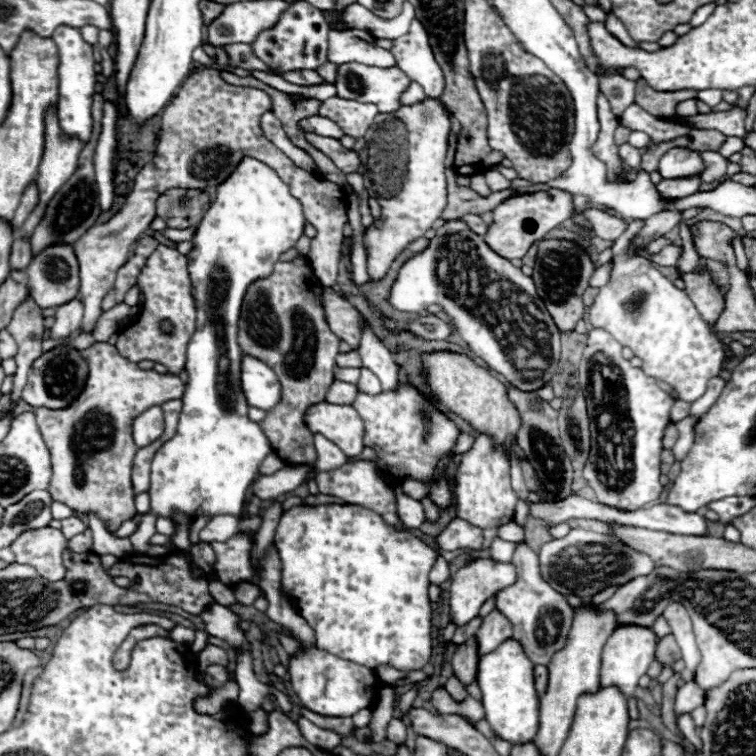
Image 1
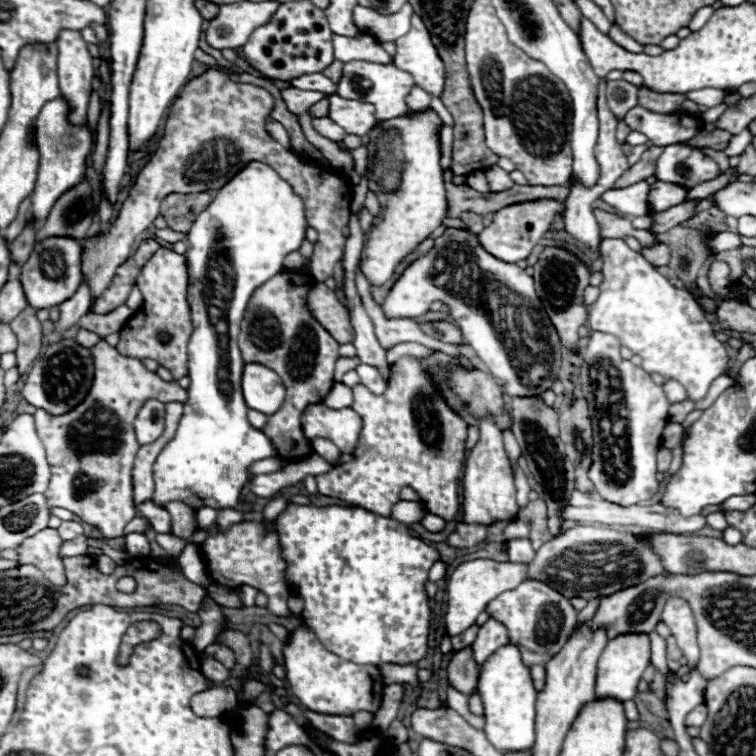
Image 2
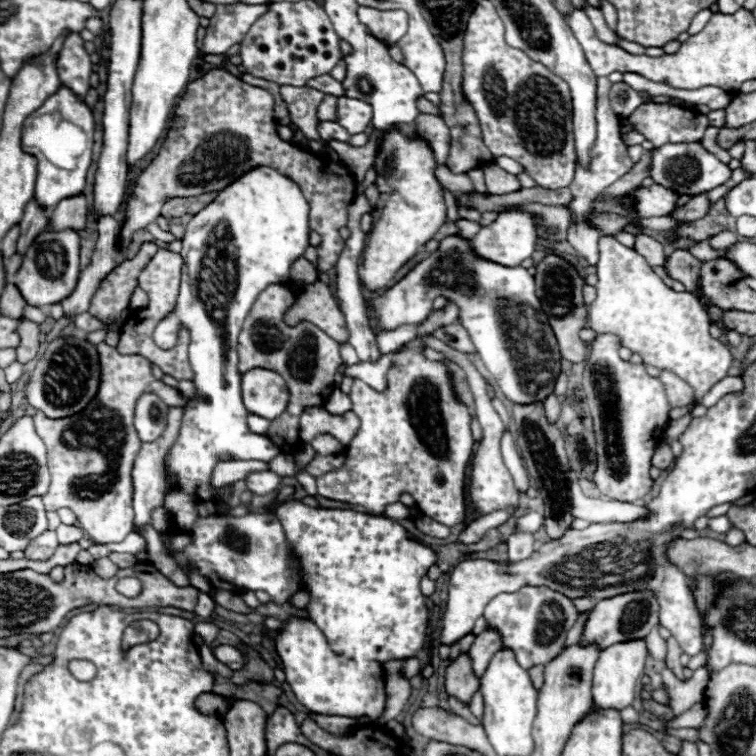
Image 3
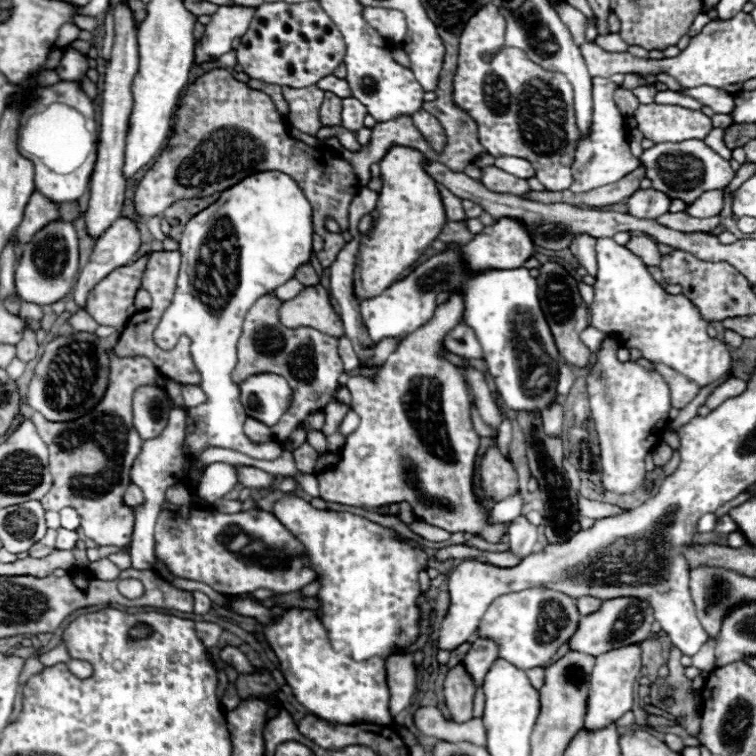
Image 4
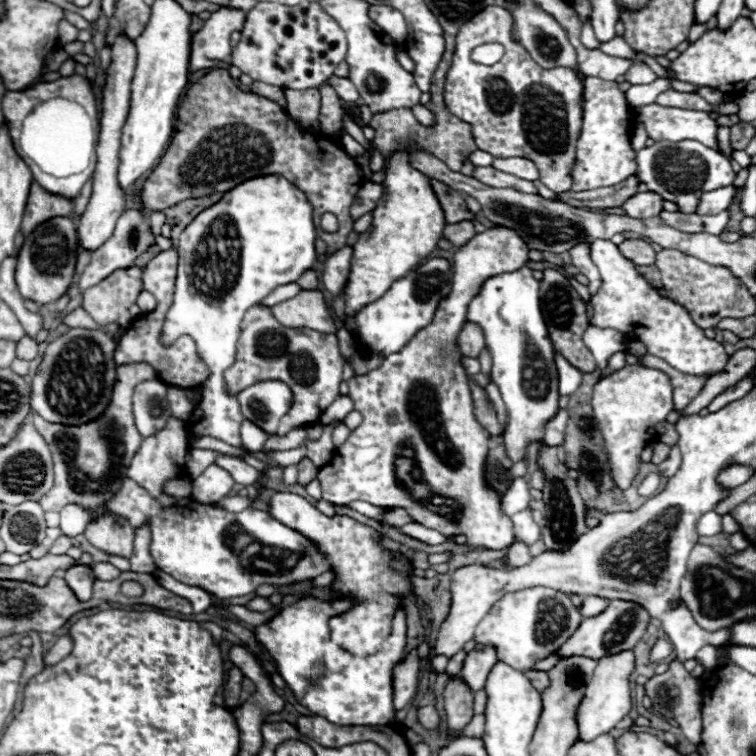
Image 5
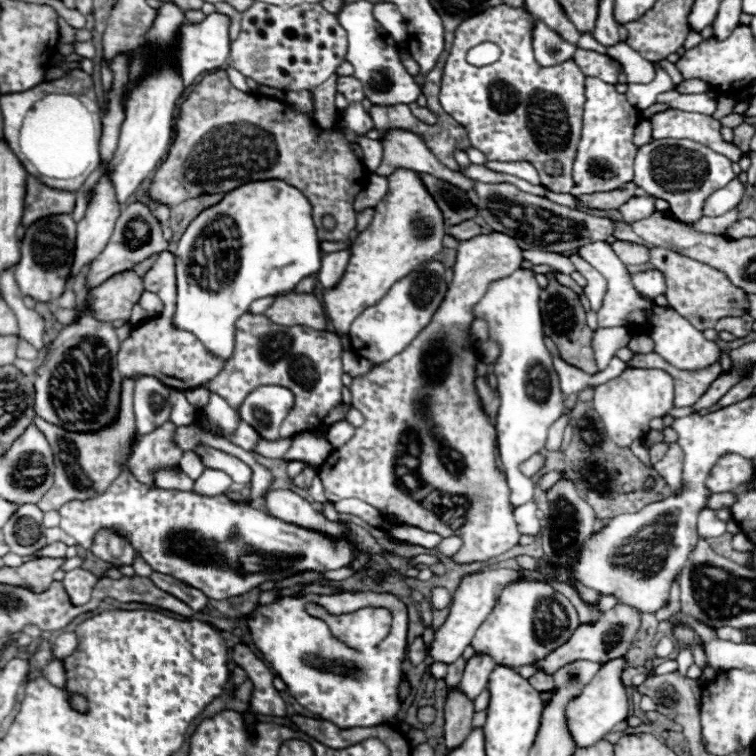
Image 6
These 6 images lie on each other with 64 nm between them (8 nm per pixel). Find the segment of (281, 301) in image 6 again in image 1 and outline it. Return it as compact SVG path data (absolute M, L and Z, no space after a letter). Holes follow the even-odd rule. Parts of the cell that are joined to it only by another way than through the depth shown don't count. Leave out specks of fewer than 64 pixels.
M322 288L322 298L320 298L326 324L330 330L344 342L348 342L354 350L358 348L360 342L360 328L358 328L358 318L360 312L352 308L342 296L338 296L332 288Z

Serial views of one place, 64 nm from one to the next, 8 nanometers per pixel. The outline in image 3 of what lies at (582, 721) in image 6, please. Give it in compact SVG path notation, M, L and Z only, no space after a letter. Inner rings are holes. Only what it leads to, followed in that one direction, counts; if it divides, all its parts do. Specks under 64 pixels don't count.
M632 640L626 644L614 644L614 648L606 648L606 652L600 652L594 668L592 678L592 700L594 708L600 710L624 710L634 702L636 684L642 676L646 660L646 642L644 640Z

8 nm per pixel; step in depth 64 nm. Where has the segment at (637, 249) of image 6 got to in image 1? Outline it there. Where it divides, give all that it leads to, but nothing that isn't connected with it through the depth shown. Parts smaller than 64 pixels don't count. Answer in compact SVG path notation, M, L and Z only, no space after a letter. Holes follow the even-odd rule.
M666 246L666 248L662 248L658 254L652 254L650 260L652 260L654 264L666 266L666 264L674 264L676 258L680 258L680 254L682 254L680 248L676 248L676 246Z

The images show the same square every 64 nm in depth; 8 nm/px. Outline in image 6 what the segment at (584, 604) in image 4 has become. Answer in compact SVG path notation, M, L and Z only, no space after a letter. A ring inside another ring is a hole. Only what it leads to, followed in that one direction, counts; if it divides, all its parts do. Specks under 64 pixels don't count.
M613 595L602 596L598 603L594 606L590 606L592 612L605 612L612 609L620 601Z

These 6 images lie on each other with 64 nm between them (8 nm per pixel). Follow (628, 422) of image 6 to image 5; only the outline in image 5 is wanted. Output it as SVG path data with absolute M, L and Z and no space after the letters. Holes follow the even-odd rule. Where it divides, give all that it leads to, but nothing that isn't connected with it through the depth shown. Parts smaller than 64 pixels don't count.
M626 364L616 374L596 382L592 392L592 408L610 452L616 484L618 488L626 490L632 486L634 472L638 470L640 452L656 436L654 424L666 420L666 416L674 410L670 378L660 370L642 368L638 364Z

